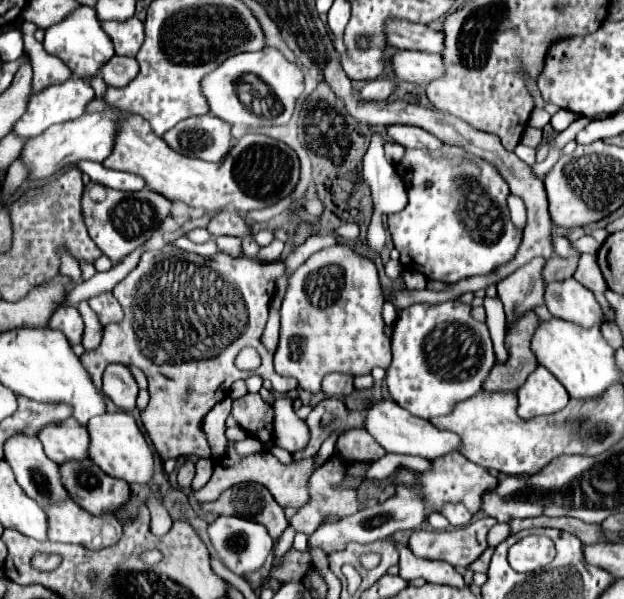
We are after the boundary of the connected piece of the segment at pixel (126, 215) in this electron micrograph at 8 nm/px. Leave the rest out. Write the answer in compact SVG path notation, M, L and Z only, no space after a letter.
M90 185L82 195L82 213L84 213L88 235L100 247L100 251L108 255L114 263L118 263L122 257L126 257L128 253L144 245L152 237L152 233L158 229L162 219L170 215L170 201L164 195L154 193L150 189L142 189L136 193L106 189L104 201L92 201L88 191L90 191Z

